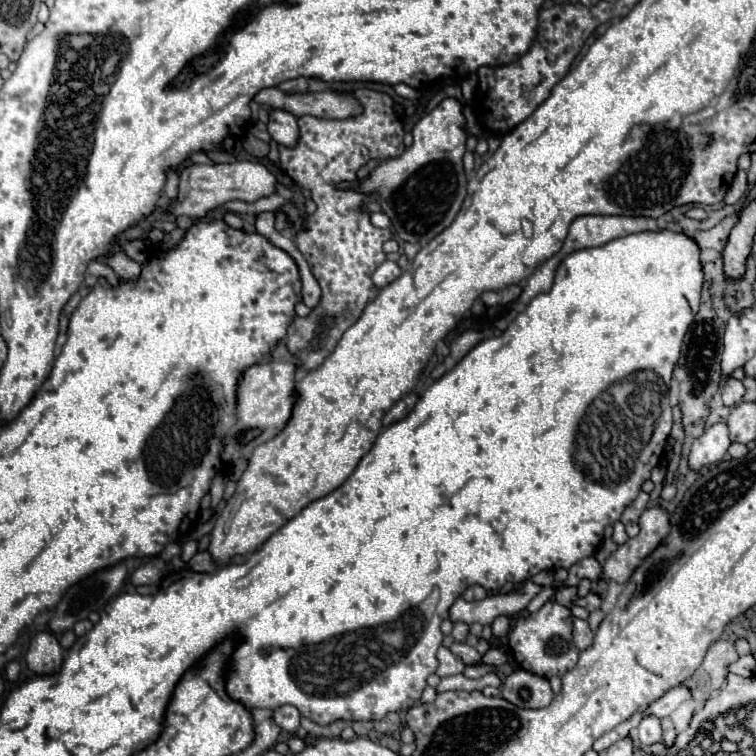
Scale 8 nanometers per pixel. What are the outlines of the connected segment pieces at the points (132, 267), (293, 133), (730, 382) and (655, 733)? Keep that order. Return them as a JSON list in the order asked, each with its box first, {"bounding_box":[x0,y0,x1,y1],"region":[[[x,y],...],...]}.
[{"bounding_box":[106,252,140,280],"region":[[[114,252],[106,256],[106,266],[112,268],[122,280],[136,280],[140,274],[140,264],[128,258],[124,252]]]},{"bounding_box":[268,110,298,146],"region":[[[270,110],[270,120],[268,120],[268,132],[270,136],[284,146],[294,146],[298,140],[298,124],[296,116],[284,110]]]},{"bounding_box":[722,378,744,406],"region":[[[728,378],[722,386],[722,402],[724,406],[736,406],[744,398],[744,386],[736,378]]]},{"bounding_box":[636,716,662,746],"region":[[[646,716],[642,718],[642,722],[636,728],[638,734],[638,742],[642,746],[652,746],[656,742],[662,740],[662,728],[660,728],[660,720],[654,716]]]}]

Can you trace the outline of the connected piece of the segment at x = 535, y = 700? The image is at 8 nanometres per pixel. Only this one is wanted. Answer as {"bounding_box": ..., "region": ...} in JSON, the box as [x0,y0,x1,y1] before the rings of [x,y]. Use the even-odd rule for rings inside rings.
{"bounding_box":[502,670,552,708],"region":[[[526,670],[512,672],[502,688],[502,698],[518,708],[546,708],[552,702],[552,690],[546,678],[530,674]]]}

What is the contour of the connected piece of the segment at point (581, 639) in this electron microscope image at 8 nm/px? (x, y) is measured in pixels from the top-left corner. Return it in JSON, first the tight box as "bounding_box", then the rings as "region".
{"bounding_box":[572,618,592,650],"region":[[[572,618],[572,624],[574,624],[574,644],[578,646],[578,650],[584,650],[592,644],[592,630],[588,628],[588,622],[586,620],[580,620],[580,618]]]}

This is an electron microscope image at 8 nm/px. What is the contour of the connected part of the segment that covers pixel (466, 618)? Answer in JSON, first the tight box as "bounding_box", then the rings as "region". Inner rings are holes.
{"bounding_box":[450,580,540,624],"region":[[[530,580],[520,584],[515,590],[506,594],[492,594],[484,600],[464,600],[462,596],[456,598],[456,602],[450,606],[450,620],[452,622],[464,622],[464,624],[492,624],[492,620],[500,614],[514,616],[522,612],[528,602],[540,592],[540,586],[534,586]]]}

